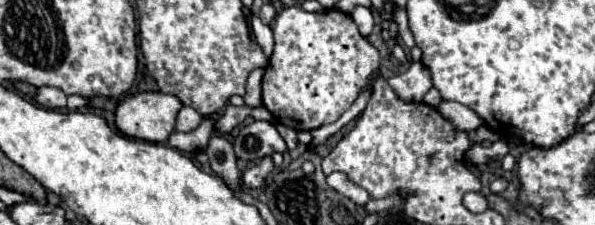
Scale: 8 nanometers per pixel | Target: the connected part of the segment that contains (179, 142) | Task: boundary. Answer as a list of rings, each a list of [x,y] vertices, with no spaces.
[[[203,118],[201,126],[193,132],[173,132],[167,140],[169,146],[181,150],[181,152],[199,152],[199,150],[205,150],[209,138],[213,136],[213,120],[209,118]]]

